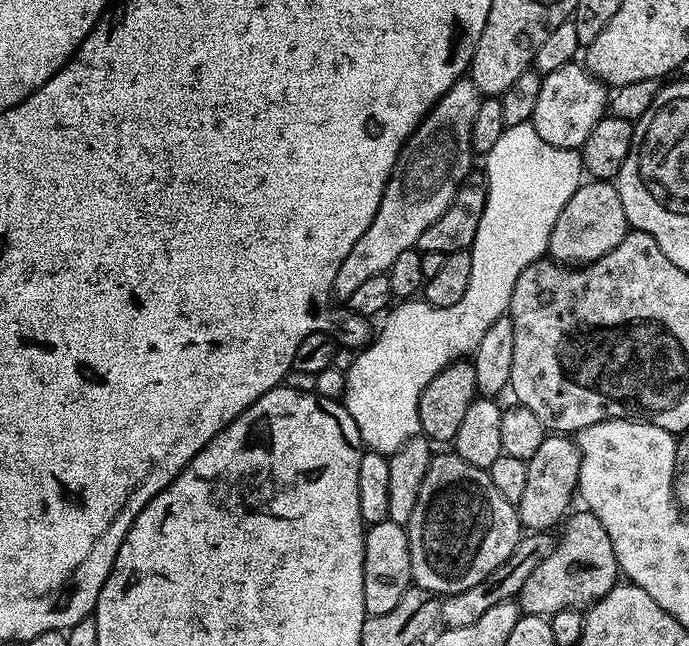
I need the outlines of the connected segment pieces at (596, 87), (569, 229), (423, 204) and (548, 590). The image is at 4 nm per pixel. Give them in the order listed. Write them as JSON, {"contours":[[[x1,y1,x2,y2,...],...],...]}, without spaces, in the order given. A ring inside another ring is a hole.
{"contours":[[[583,63,558,66,558,70,543,73,542,90,538,90,538,103,534,106,530,122,534,130,538,130,542,142,579,150,586,138,590,138,590,130,594,130,594,126,598,126,600,119,609,111,609,99,609,89]],[[589,179,581,183,578,190,562,206,554,230,550,230,550,242,547,255,565,266,583,266,592,264,598,258,610,254,618,242,630,231,626,210,622,210,622,198,615,183,606,180]],[[462,78,454,86,450,86,447,94,424,115,424,120,416,127,416,130,408,135,408,140,402,146,396,159,392,176,384,187,382,202,378,206,366,234,362,234,362,238,358,238,358,242,354,242,350,254,346,254,346,262,342,262,342,266,334,278,332,291,337,301,347,302,350,294,354,294,354,290,358,290,358,285,366,282,366,278,385,275,388,267,394,262,394,258,398,258,398,254,402,254,402,250,416,248,418,238,422,238,422,230,426,230,426,226,438,222,438,218,442,218,442,214,446,214,446,206,450,206,450,202,454,202,457,190,474,172,474,168,472,168,472,156,474,157,472,131,481,99,480,92,474,87,471,79]],[[585,508,577,510,565,519,562,526,564,530,562,534,559,533,550,555,540,560,523,583,516,599,523,615,550,618,563,609,587,609,618,582,620,571,608,533,591,511]]]}

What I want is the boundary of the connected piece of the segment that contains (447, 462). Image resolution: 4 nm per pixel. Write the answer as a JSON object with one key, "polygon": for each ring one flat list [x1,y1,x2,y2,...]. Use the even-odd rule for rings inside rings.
{"polygon":[[452,450,437,451,433,455,406,527,410,542,413,585,437,593,441,597,470,590,478,586,478,582,494,574,498,566,502,566,510,559,514,546,522,535,517,505,498,494,498,486,494,486,485,469,470,466,470,462,466,462]]}

